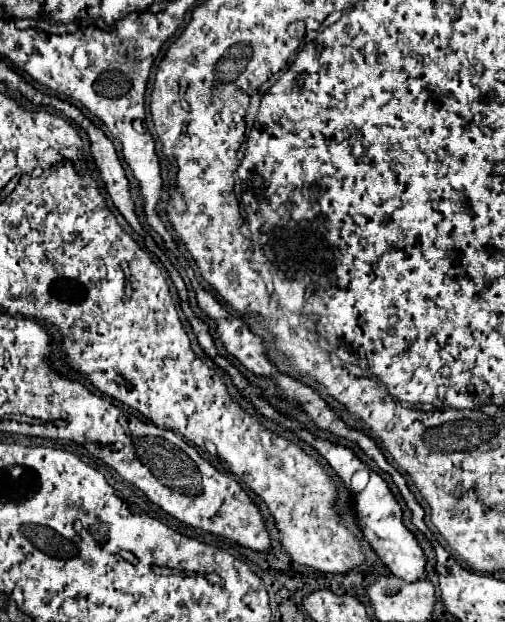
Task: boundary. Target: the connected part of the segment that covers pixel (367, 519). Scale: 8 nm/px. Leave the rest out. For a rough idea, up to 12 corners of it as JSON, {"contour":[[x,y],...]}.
{"contour":[[371,472],[357,494],[357,526],[379,560],[405,582],[425,556],[401,506]]}

